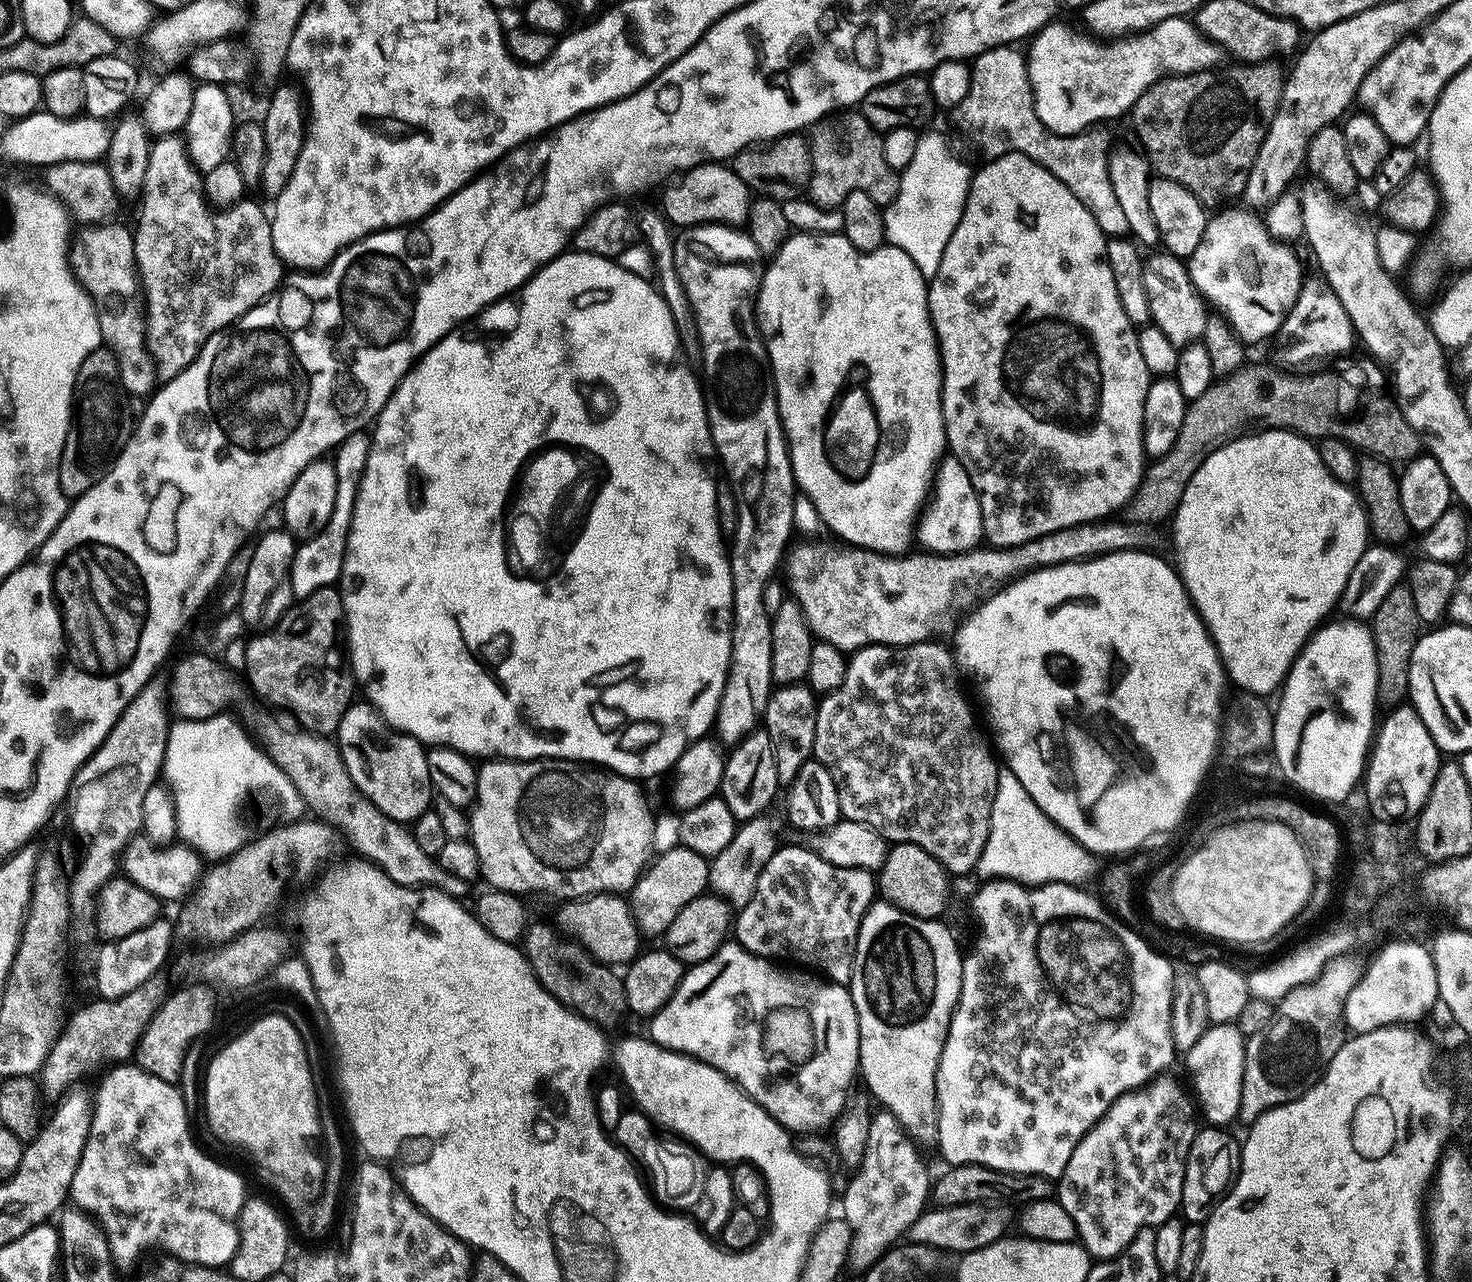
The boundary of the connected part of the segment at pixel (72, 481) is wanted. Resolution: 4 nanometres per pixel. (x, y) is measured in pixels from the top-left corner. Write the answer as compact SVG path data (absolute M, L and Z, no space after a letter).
M103 346L96 348L82 362L82 366L79 367L77 374L75 399L78 403L74 408L72 424L68 427L68 437L64 443L60 469L58 470L58 482L62 486L64 493L70 498L86 494L86 490L90 490L90 486L97 484L108 472L108 469L112 467L112 464L118 458L118 454L132 436L134 412L132 416L131 410L128 409L130 397L120 384L116 356L109 348Z

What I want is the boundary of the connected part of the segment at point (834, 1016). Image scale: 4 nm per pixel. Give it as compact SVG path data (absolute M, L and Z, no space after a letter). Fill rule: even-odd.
M725 942L721 944L720 949L710 958L706 958L700 964L691 965L685 971L682 982L678 982L678 990L672 995L670 1002L666 1002L666 1006L662 1006L662 1010L658 1010L655 1016L647 1021L647 1035L658 1046L698 1058L702 1062L714 1066L714 1070L726 1074L726 1078L733 1080L747 1096L754 1098L754 1102L758 1102L758 1106L762 1106L762 1110L770 1113L782 1127L788 1129L789 1133L820 1134L825 1131L823 1128L831 1129L842 1114L845 1099L853 1087L853 1085L851 1086L852 1079L857 1079L860 1071L858 1014L854 1010L852 993L845 985L834 984L827 978L821 978L816 974L809 974L804 970L787 972L784 968L787 967L771 960L766 960L763 956L756 956L754 953L746 951L740 944Z

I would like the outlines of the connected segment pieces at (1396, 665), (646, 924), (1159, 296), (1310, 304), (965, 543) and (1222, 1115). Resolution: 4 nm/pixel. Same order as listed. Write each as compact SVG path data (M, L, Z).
M1398 583L1386 594L1377 612L1370 619L1370 627L1378 662L1376 703L1381 709L1391 710L1408 700L1410 654L1414 654L1414 646L1422 635L1418 609L1414 607L1414 594L1410 594L1407 583Z
M679 846L668 848L659 856L660 853L645 868L630 893L632 917L645 937L663 937L670 922L674 922L674 918L682 914L682 909L694 902L694 898L705 895L708 888L709 857Z
M1153 251L1144 261L1144 281L1154 327L1162 330L1162 334L1166 334L1168 341L1176 345L1177 349L1197 343L1208 325L1210 308L1204 297L1197 292L1188 273L1187 263L1181 257L1171 256L1169 252Z
M1308 278L1301 285L1294 306L1288 311L1288 316L1274 337L1275 344L1275 363L1288 370L1300 370L1303 369L1300 368L1303 364L1332 360L1335 356L1350 351L1352 347L1357 347L1358 337L1346 310L1342 310L1342 302L1338 302L1338 294L1330 290L1324 279Z
M951 454L945 455L941 459L934 477L934 483L930 489L930 495L918 517L918 523L914 529L915 539L921 544L921 549L932 554L941 556L955 556L959 552L971 552L984 540L982 530L982 506L978 506L978 494L970 482L970 474L962 470L962 462Z
M1235 1023L1212 1024L1190 1046L1186 1054L1188 1060L1188 1076L1192 1079L1191 1091L1194 1093L1198 1112L1204 1116L1209 1125L1228 1126L1240 1114L1240 1103L1242 1102L1242 1074L1244 1073L1244 1045L1246 1037L1239 1031Z

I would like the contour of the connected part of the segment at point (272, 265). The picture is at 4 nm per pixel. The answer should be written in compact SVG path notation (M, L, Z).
M179 135L161 136L151 145L150 166L146 170L146 182L142 193L144 202L140 206L140 221L134 224L134 254L136 255L136 268L140 271L140 286L148 318L148 329L146 330L148 349L156 363L156 375L161 381L173 380L175 376L182 374L182 370L186 370L186 366L194 362L194 358L211 336L218 334L224 328L229 328L235 320L242 318L242 314L246 314L251 308L268 299L280 287L286 276L286 265L280 261L274 248L272 221L269 213L267 211L264 213L251 198L245 198L236 204L214 210L204 190L204 179L200 169L193 162L192 155L188 152L187 143Z

